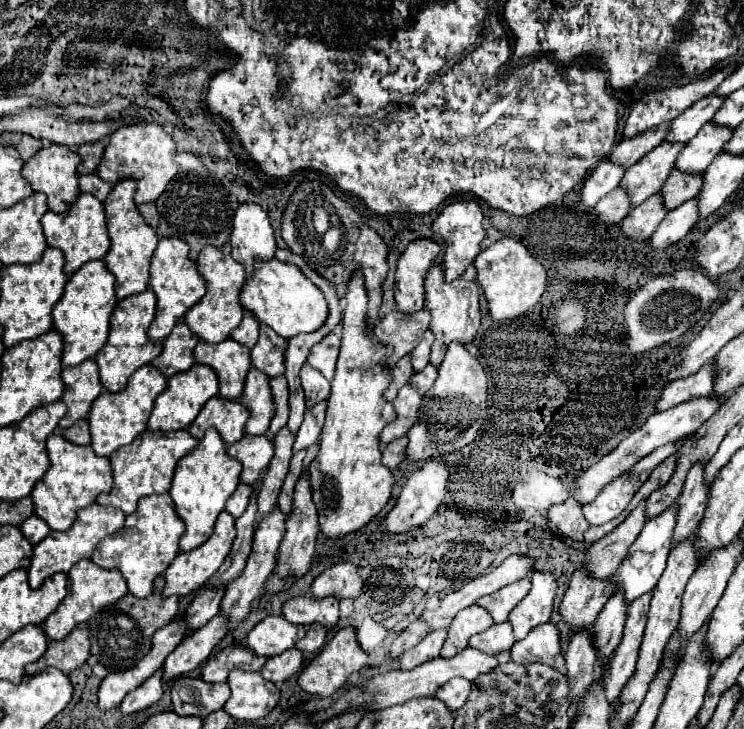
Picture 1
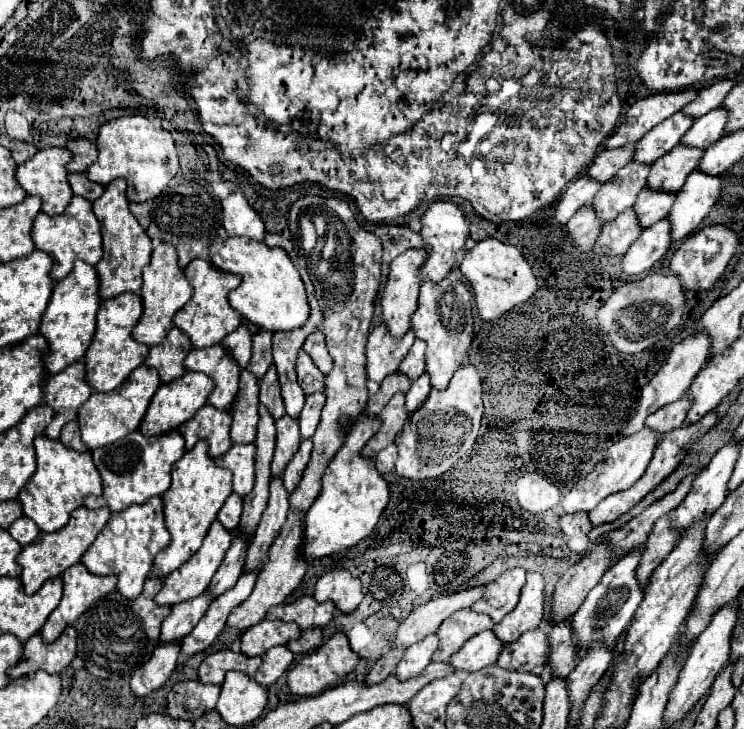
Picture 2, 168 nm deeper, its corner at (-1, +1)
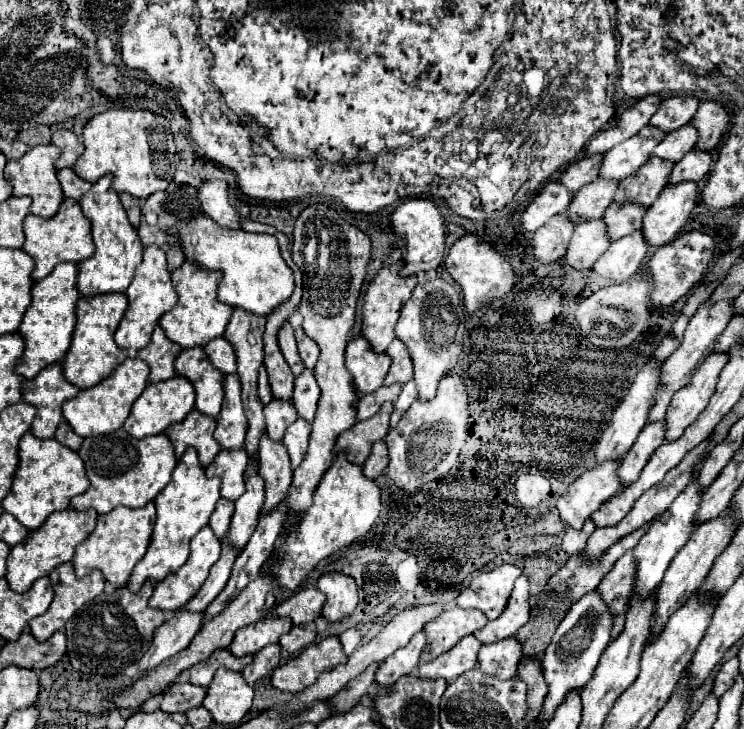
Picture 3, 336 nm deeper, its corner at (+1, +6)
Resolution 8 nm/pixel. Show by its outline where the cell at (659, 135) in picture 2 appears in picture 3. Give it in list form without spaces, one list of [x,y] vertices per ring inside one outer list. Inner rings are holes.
[[[648,126],[642,128],[640,134],[620,142],[602,156],[598,178],[624,180],[626,176],[634,174],[648,160],[652,148],[656,148],[656,144],[660,144],[662,138],[664,132]]]

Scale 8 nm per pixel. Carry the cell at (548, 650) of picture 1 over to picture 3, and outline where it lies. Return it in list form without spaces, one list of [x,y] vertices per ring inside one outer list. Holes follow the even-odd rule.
[[[516,638],[500,640],[494,644],[486,644],[478,652],[480,670],[496,676],[498,680],[510,680],[516,676],[518,662],[522,658],[522,648]]]

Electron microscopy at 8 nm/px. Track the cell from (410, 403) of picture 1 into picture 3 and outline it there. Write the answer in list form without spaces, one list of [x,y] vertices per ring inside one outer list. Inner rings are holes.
[[[388,402],[380,408],[376,416],[356,422],[348,432],[342,432],[342,436],[336,440],[336,450],[346,452],[352,464],[362,466],[370,454],[372,442],[386,438],[390,414],[392,414],[392,404]]]

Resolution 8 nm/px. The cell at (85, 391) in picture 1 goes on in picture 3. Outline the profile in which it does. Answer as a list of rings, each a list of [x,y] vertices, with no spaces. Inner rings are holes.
[[[52,364],[36,378],[24,380],[22,400],[38,410],[30,432],[38,438],[52,438],[62,420],[62,404],[76,396],[76,392],[78,388],[64,380],[60,364]]]

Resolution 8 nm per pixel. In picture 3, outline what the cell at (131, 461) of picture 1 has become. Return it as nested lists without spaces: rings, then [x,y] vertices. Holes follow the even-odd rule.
[[[122,428],[110,434],[84,438],[78,454],[82,456],[82,462],[86,466],[90,488],[84,494],[74,496],[70,504],[90,504],[98,514],[108,514],[116,506],[128,508],[146,506],[170,482],[172,470],[176,466],[174,448],[168,442],[168,436],[156,434],[136,440]]]

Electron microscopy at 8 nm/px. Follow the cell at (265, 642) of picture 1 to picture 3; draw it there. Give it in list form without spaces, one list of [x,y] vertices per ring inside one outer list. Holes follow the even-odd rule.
[[[268,616],[258,620],[252,626],[244,626],[236,632],[230,652],[234,656],[246,656],[246,654],[256,654],[260,648],[266,644],[276,644],[282,634],[286,634],[292,628],[292,620],[288,618],[278,618],[278,616]]]

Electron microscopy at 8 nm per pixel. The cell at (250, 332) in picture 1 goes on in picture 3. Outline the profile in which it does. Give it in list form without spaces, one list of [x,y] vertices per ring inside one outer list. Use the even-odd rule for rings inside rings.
[[[216,338],[208,346],[204,346],[204,352],[210,360],[210,364],[220,370],[222,374],[234,374],[236,372],[236,356],[234,348],[226,338]]]

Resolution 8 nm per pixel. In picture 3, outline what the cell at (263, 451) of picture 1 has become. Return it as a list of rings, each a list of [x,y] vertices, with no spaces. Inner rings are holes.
[[[222,450],[214,462],[206,468],[206,476],[220,478],[220,494],[226,500],[236,502],[244,492],[244,470],[248,464],[248,454],[244,450]]]

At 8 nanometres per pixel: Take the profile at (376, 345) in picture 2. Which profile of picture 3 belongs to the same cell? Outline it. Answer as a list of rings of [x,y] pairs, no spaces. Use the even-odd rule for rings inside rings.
[[[362,336],[352,338],[346,346],[346,370],[352,374],[358,396],[376,392],[384,384],[384,376],[390,364],[390,358],[386,354],[372,352]]]

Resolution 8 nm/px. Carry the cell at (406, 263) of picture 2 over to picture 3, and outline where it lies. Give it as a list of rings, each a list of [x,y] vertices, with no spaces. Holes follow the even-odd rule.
[[[402,262],[392,264],[392,266],[384,266],[368,284],[366,294],[364,294],[364,302],[362,302],[362,336],[368,340],[368,344],[372,346],[374,352],[384,352],[390,342],[396,338],[394,336],[394,324],[400,316],[400,308],[404,306],[404,302],[408,300],[408,296],[412,296],[412,290],[416,288],[416,276],[408,276],[402,278],[398,272],[402,268]]]

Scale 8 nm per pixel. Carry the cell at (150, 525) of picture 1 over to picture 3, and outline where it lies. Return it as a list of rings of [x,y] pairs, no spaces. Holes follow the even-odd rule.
[[[154,502],[146,504],[144,508],[136,508],[136,510],[120,506],[108,514],[98,516],[98,524],[94,532],[76,546],[76,552],[72,558],[76,578],[82,578],[90,574],[92,570],[100,570],[106,582],[110,582],[114,588],[122,588],[128,582],[130,572],[134,570],[136,562],[146,554],[146,548],[152,536],[152,528],[154,528],[154,518],[156,518]]]

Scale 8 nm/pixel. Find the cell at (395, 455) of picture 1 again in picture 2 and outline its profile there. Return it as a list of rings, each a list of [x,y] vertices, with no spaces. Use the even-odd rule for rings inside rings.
[[[392,443],[392,445],[388,445],[386,449],[382,449],[382,453],[378,453],[376,455],[376,469],[384,475],[384,473],[390,473],[392,469],[394,469],[394,461],[396,461],[396,457],[398,457],[398,449],[396,449],[396,445]]]

